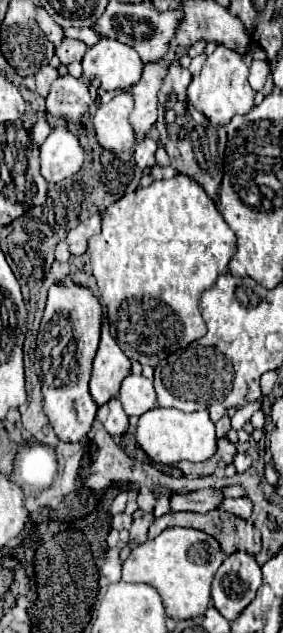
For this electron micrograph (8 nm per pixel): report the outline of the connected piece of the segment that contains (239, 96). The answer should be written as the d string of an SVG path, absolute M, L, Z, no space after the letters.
M218 46L214 54L206 58L200 76L194 76L188 86L188 102L202 112L212 124L228 124L236 114L248 114L254 106L254 90L248 84L248 66L242 56L226 46Z

